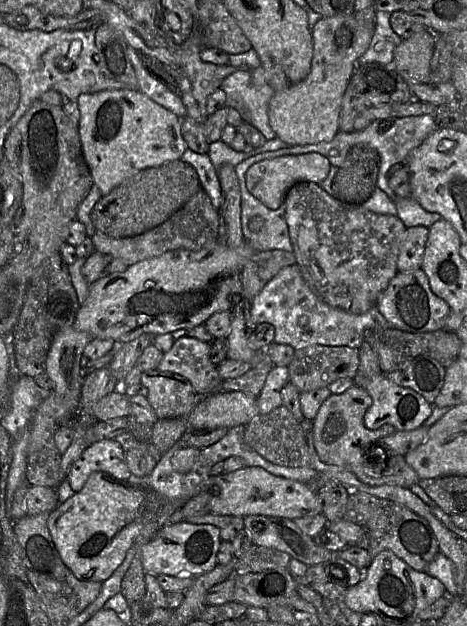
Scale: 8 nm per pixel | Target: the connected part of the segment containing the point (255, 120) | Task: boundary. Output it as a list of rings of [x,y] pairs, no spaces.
[[[237,71],[222,81],[226,106],[235,108],[242,121],[256,127],[267,141],[272,140],[276,133],[269,123],[268,105],[275,91],[268,83],[254,86],[251,78],[251,71]]]

